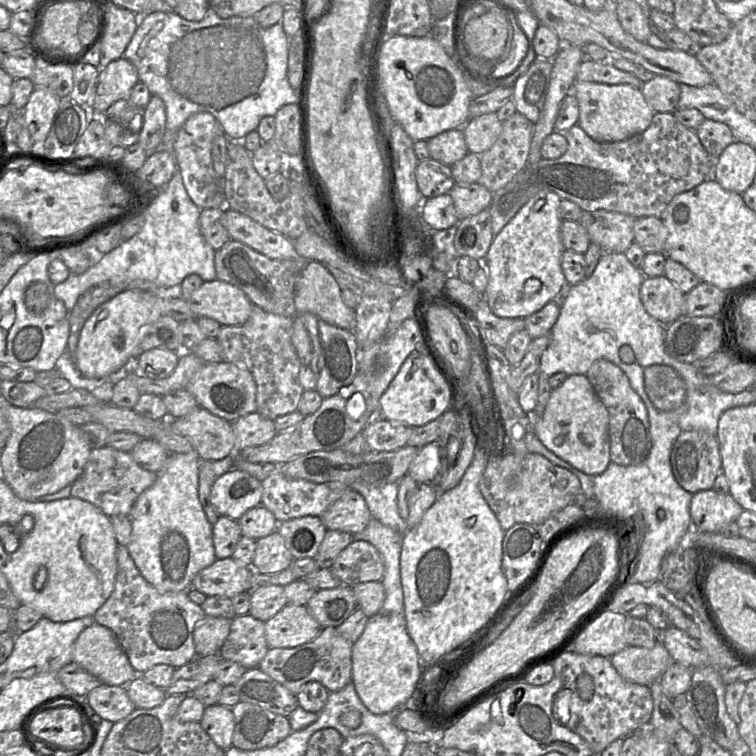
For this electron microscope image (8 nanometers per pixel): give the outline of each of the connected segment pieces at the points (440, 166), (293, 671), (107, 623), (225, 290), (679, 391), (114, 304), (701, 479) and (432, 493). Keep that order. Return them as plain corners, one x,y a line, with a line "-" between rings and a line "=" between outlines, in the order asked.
430,157
418,161
415,178
423,199
448,193
455,185
450,166
=
337,627
322,628
312,641
293,648
269,648
259,668
297,696
310,681
320,682
330,692
342,690
352,681
353,643
345,639
=
118,544
114,589
93,617
95,623
109,628
115,634
137,675
157,664
179,668
193,660
197,656
193,631
205,616
201,606
192,602
186,591
159,592
148,583
127,547
=
219,279
204,281
202,285
188,296
183,297
197,317
208,317
221,325
242,325
250,317
252,303
237,286
=
655,364
646,367
644,387
649,399
659,410
674,410
686,403
685,383
670,366
=
125,290
100,305
84,323
76,352
76,367
87,378
102,378
119,370
139,345
147,328
163,314
163,298
141,290
=
705,430
682,431
672,446
670,463
676,481
684,490
694,494
712,489
716,477
723,473
717,436
=
408,474
399,481
398,509
408,529
419,524
439,493
438,487
417,482

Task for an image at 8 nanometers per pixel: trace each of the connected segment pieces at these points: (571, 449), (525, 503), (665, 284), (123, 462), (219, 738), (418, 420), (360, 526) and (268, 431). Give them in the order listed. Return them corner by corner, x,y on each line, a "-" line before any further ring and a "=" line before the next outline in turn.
574,374
567,376
559,387
551,391
542,416
536,420
532,419
532,430
543,445
556,456
581,472
596,476
601,474
611,462
608,423
608,411
598,398
586,375
=
510,452
506,456
489,459
480,480
479,488
504,531
518,523
541,524
553,513
569,505
573,497
582,491
580,481
576,475
565,468
553,464
544,456
533,452
529,452
524,458
515,456
=
665,275
645,277
640,298
647,313
665,326
684,315
685,293
=
108,446
91,450
82,474
71,485
71,496
88,501
100,508
107,516
129,515
138,496
156,480
157,474
143,469
132,458
130,452
=
220,704
207,706
200,721
202,728
221,749
232,746
234,733
234,715
232,707
=
413,353
405,359
379,403
383,418
411,427
440,418
451,406
448,385
425,353
=
348,489
319,517
327,530
354,535
366,528
372,515
364,497
354,489
=
258,412
249,413
232,422
236,437
235,451
267,443
276,434
273,420

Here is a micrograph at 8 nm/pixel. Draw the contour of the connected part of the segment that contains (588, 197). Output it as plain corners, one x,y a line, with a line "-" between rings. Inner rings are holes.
654,113
652,121
649,127
641,134
634,135
626,140
617,142
598,142
591,139
579,125
574,125
566,132
563,132
567,142
567,151
557,159
541,159
537,163
528,165
521,169
504,187
500,188
496,192
493,192
492,200
489,205
489,213
491,217
492,233
495,236
501,229
514,217
519,209
524,206
530,198
535,196
542,190
549,190
556,193
561,199
566,199
577,204
583,211
593,212
597,210
605,210
609,212
618,212
628,214
636,218
655,216
661,218
668,203
674,196
679,193
691,190
699,184
712,178
712,170
714,167
714,160
708,155
705,148
702,146
695,131
682,125
674,116
673,113

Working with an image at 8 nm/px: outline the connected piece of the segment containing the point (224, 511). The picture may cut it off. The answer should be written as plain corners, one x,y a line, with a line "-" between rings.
232,468
217,477
210,492
210,502
219,516
238,520
247,510
261,504
262,485
245,471

